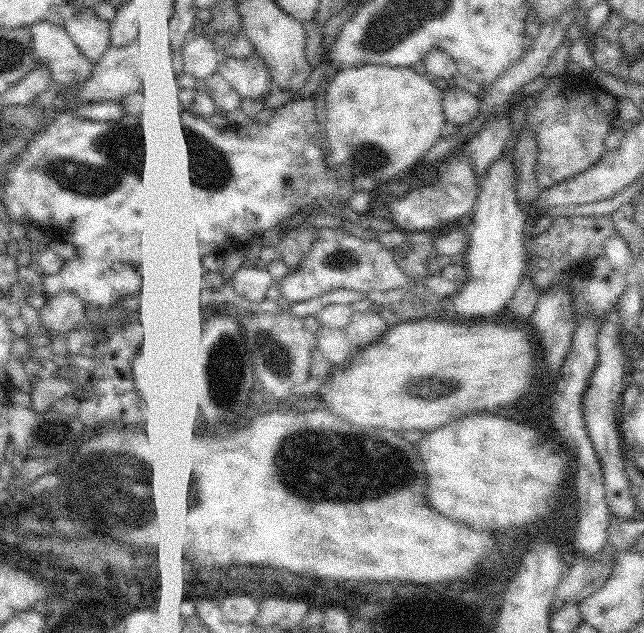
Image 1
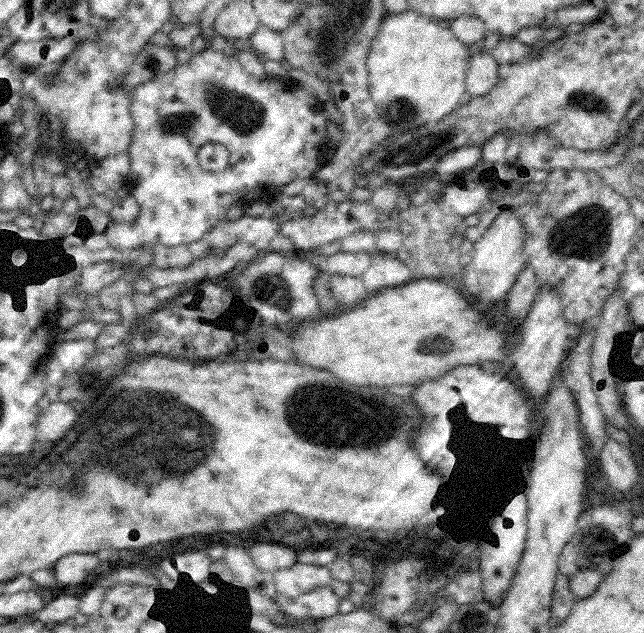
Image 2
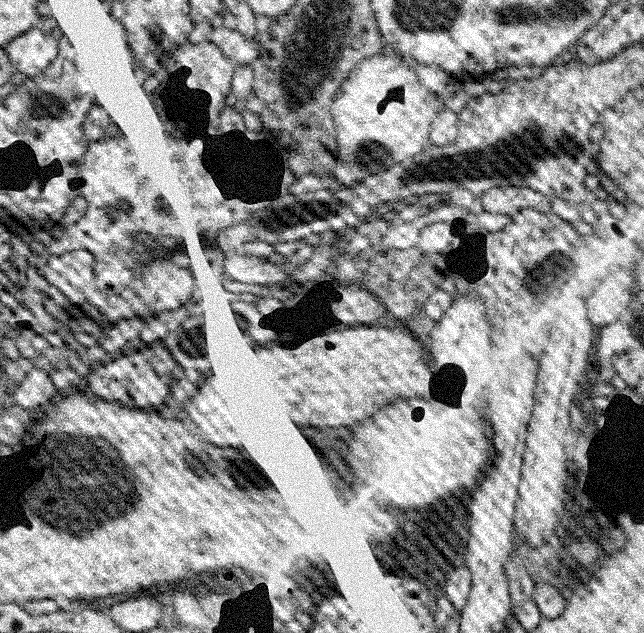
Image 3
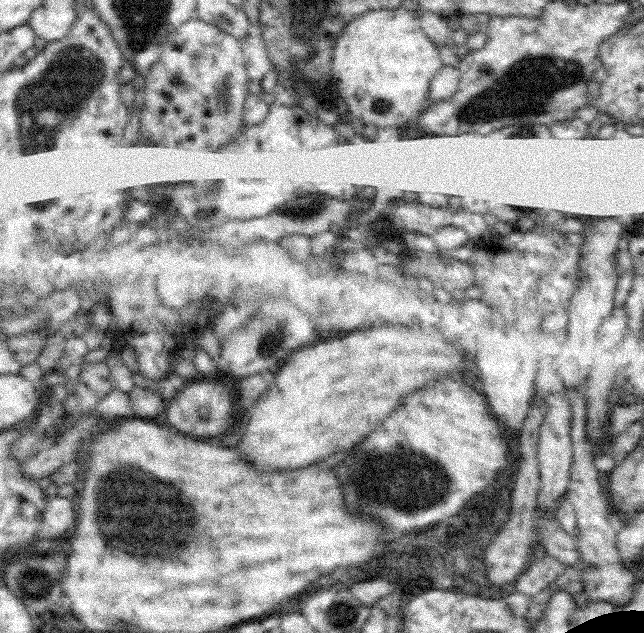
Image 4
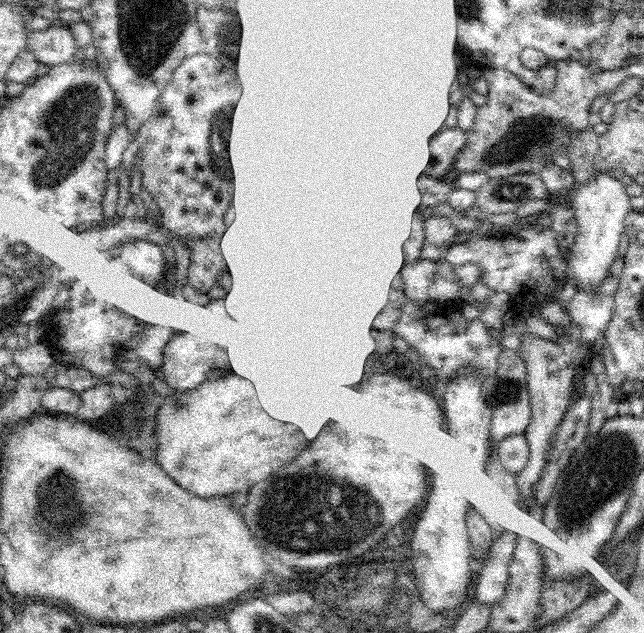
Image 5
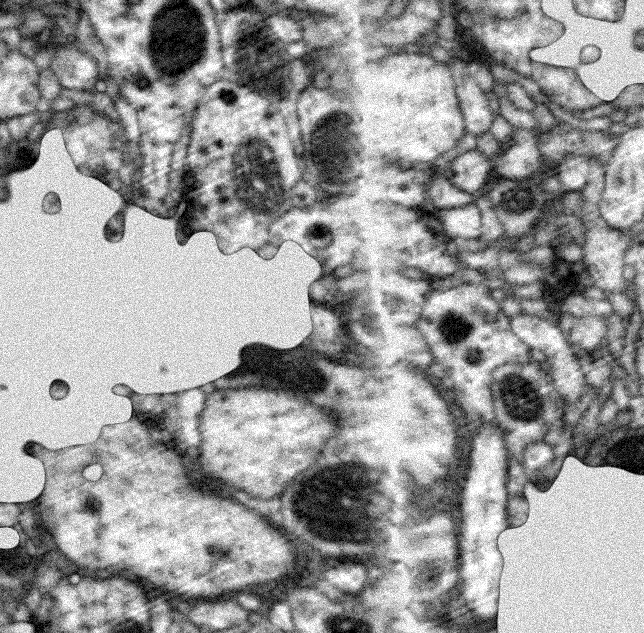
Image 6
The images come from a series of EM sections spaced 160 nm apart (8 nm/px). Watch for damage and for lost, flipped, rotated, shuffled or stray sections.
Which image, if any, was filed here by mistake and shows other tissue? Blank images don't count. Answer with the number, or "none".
none

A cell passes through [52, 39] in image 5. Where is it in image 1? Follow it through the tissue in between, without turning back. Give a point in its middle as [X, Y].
[52, 45]

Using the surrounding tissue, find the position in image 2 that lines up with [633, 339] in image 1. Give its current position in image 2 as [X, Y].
[634, 301]

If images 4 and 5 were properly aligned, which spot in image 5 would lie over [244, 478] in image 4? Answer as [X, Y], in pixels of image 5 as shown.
[181, 481]

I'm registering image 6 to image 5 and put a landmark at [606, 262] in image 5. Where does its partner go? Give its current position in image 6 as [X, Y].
[627, 280]

